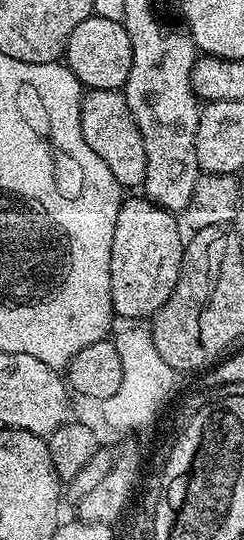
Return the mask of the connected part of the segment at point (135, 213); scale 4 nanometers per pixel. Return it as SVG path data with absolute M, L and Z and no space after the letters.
M132 197L129 201L127 198L121 204L118 223L114 227L110 251L110 295L112 312L117 318L155 317L178 283L184 258L186 241L183 236L180 238L181 226L177 218L155 201L141 197Z

